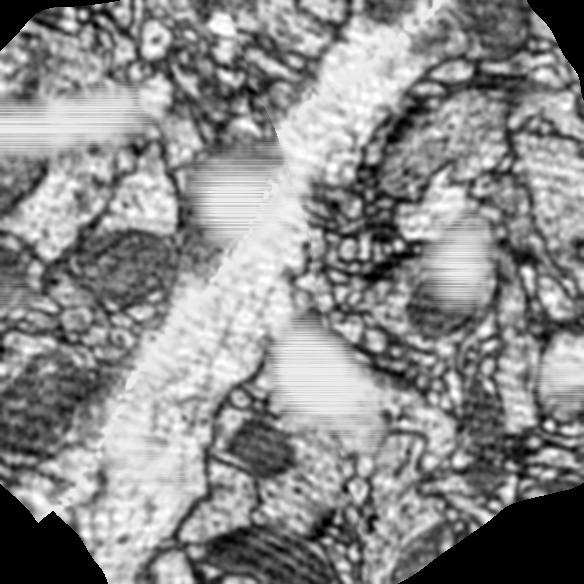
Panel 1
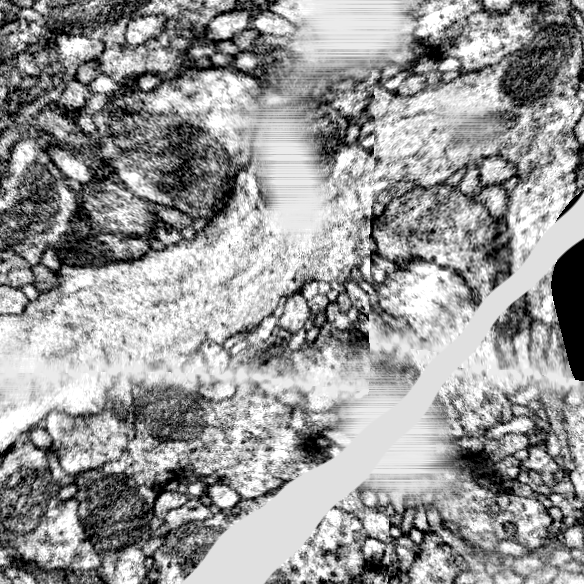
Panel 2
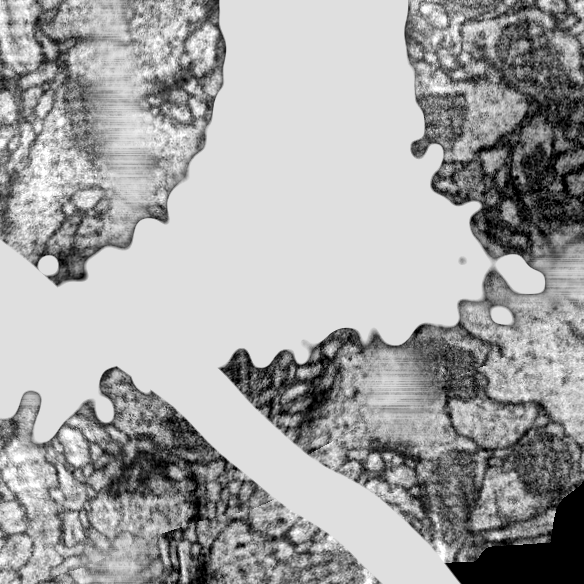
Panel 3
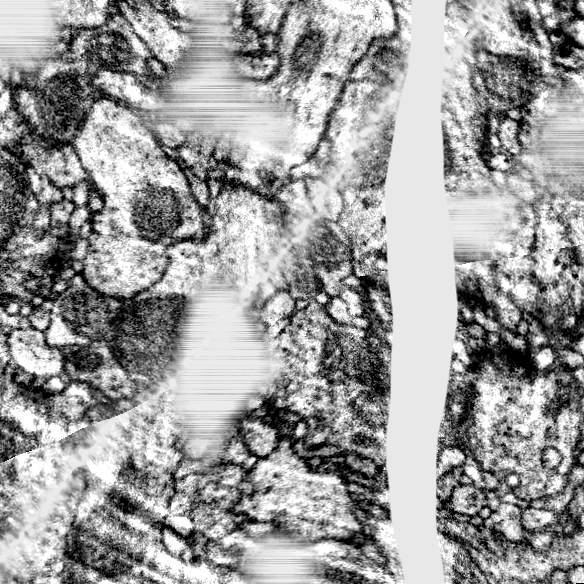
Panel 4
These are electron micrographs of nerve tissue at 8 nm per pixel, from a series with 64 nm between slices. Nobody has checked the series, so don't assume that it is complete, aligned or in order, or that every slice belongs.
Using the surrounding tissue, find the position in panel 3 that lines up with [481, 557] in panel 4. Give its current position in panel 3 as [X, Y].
[21, 453]

